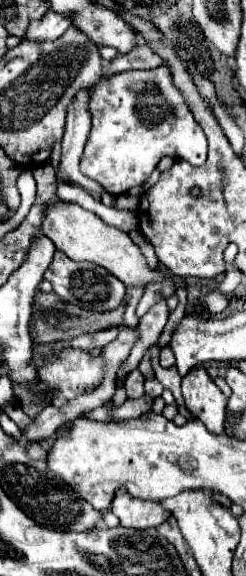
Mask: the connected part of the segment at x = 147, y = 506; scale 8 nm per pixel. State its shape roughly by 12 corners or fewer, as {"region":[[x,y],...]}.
{"region":[[113,498],[111,512],[125,528],[157,528],[171,514],[159,502]]}

